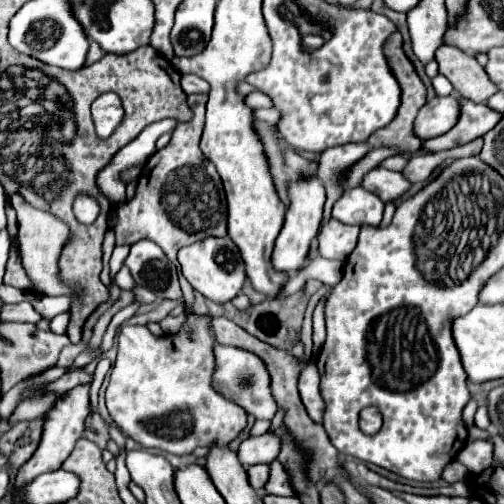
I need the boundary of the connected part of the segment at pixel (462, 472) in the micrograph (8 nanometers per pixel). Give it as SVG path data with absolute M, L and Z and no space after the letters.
M450 462L446 468L444 468L444 474L442 474L442 478L446 480L446 482L458 482L458 480L466 480L466 474L468 474L468 470L466 470L466 466L462 466L460 462Z

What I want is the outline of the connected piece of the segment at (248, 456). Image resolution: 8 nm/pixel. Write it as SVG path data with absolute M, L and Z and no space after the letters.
M262 434L248 438L240 444L238 448L238 460L242 466L252 466L252 464L270 464L280 450L280 440L274 434Z

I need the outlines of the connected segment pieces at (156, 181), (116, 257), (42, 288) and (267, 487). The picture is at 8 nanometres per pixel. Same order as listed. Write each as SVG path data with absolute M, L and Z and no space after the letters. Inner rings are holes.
M190 94L188 106L194 112L192 120L180 122L174 132L172 140L166 148L156 150L154 156L148 158L136 186L134 198L126 200L118 206L118 220L114 226L116 244L134 244L142 238L156 242L164 254L168 254L170 262L179 264L177 260L178 248L188 246L204 236L226 236L226 198L222 190L220 176L216 168L206 160L202 150L198 148L202 128L204 128L204 112L206 112L206 94ZM168 192L186 192L192 194L192 206L178 204L170 208Z
M116 245L113 250L113 253L109 262L110 277L111 277L112 285L115 285L114 278L118 270L120 270L120 268L122 268L122 266L124 265L124 261L129 254L129 250L130 250L130 246L128 245L121 245L121 246Z
M20 194L10 196L10 204L18 214L18 247L24 266L29 278L33 284L36 284L36 292L38 294L46 294L46 296L60 296L60 294L70 294L72 290L66 288L60 278L58 278L58 256L62 250L62 242L66 242L68 238L68 226L60 220L56 220L52 214L48 212L40 212L36 208L32 208L30 204L26 204L26 200Z
M278 462L278 466L276 466L276 464L270 466L270 478L268 478L268 482L264 484L262 490L264 490L266 494L294 496L294 492L292 492L290 486L288 486L288 478L286 478L286 472L284 472L284 468L280 466L280 462Z

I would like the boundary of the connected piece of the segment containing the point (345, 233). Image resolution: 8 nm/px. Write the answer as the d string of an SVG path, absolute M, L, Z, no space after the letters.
M330 220L318 236L318 254L328 260L344 262L356 248L358 232L360 226L348 226L340 224L338 220Z

